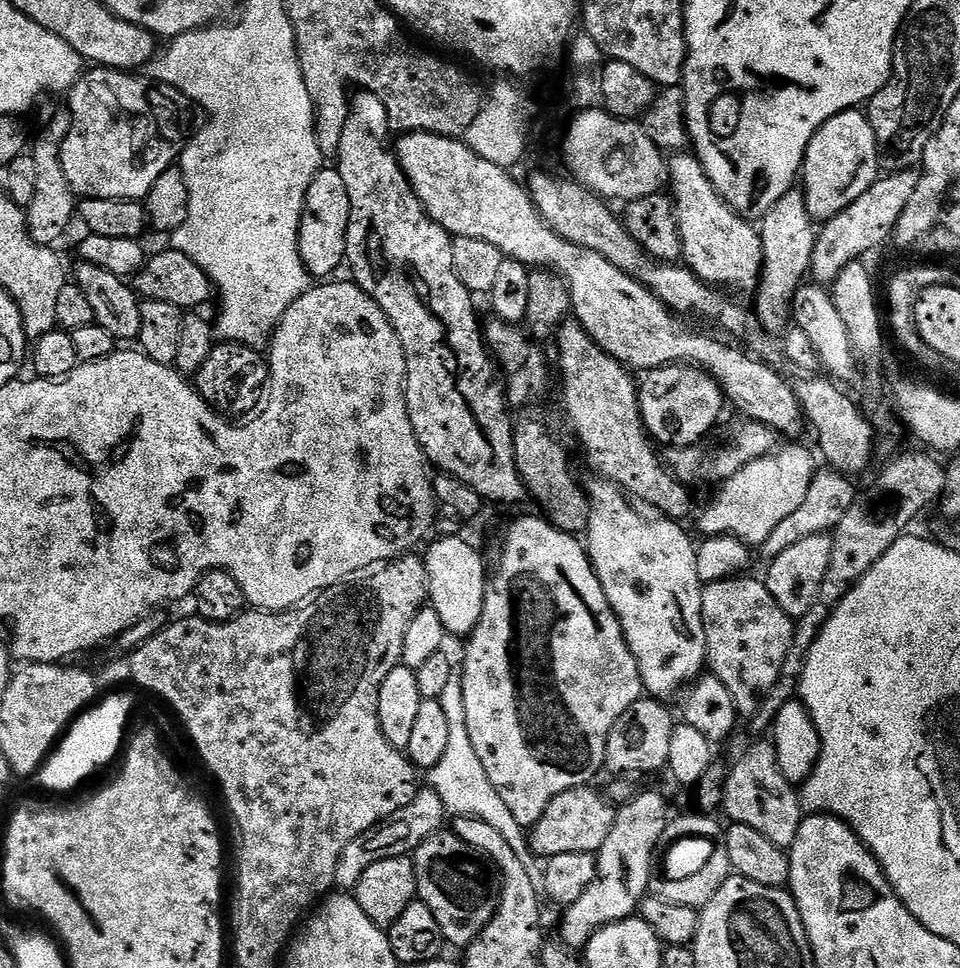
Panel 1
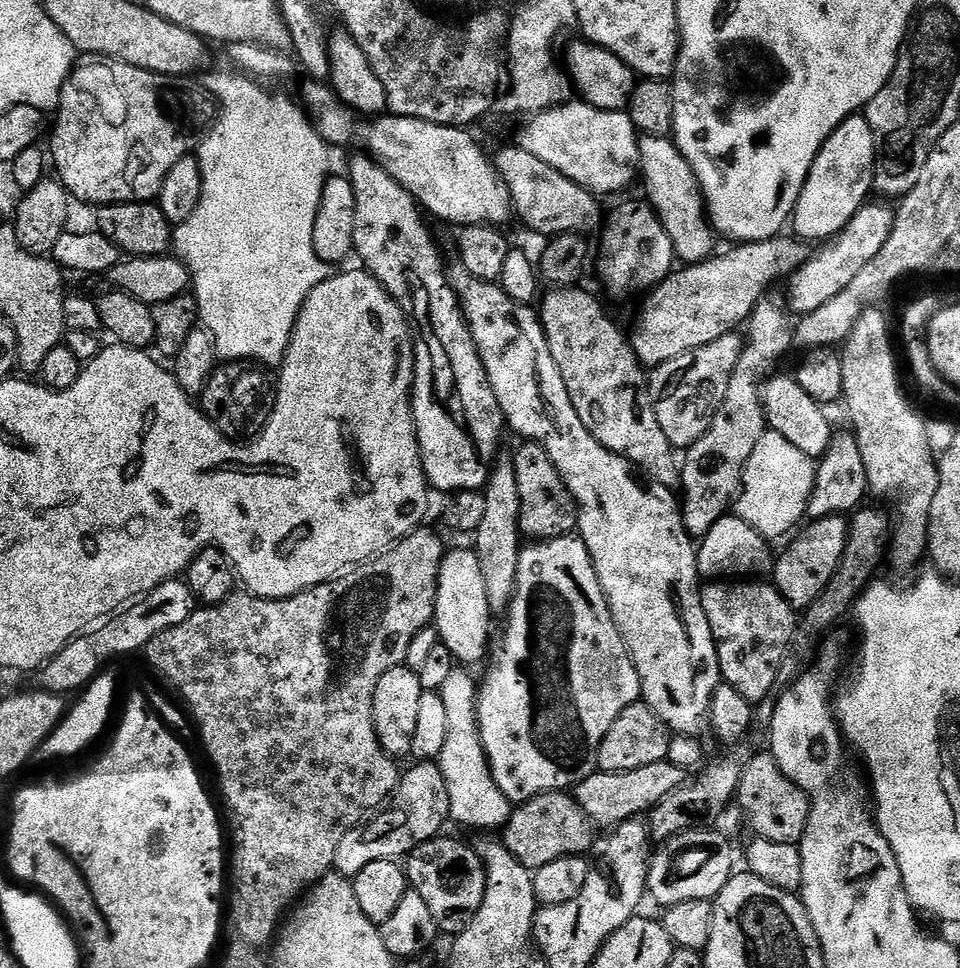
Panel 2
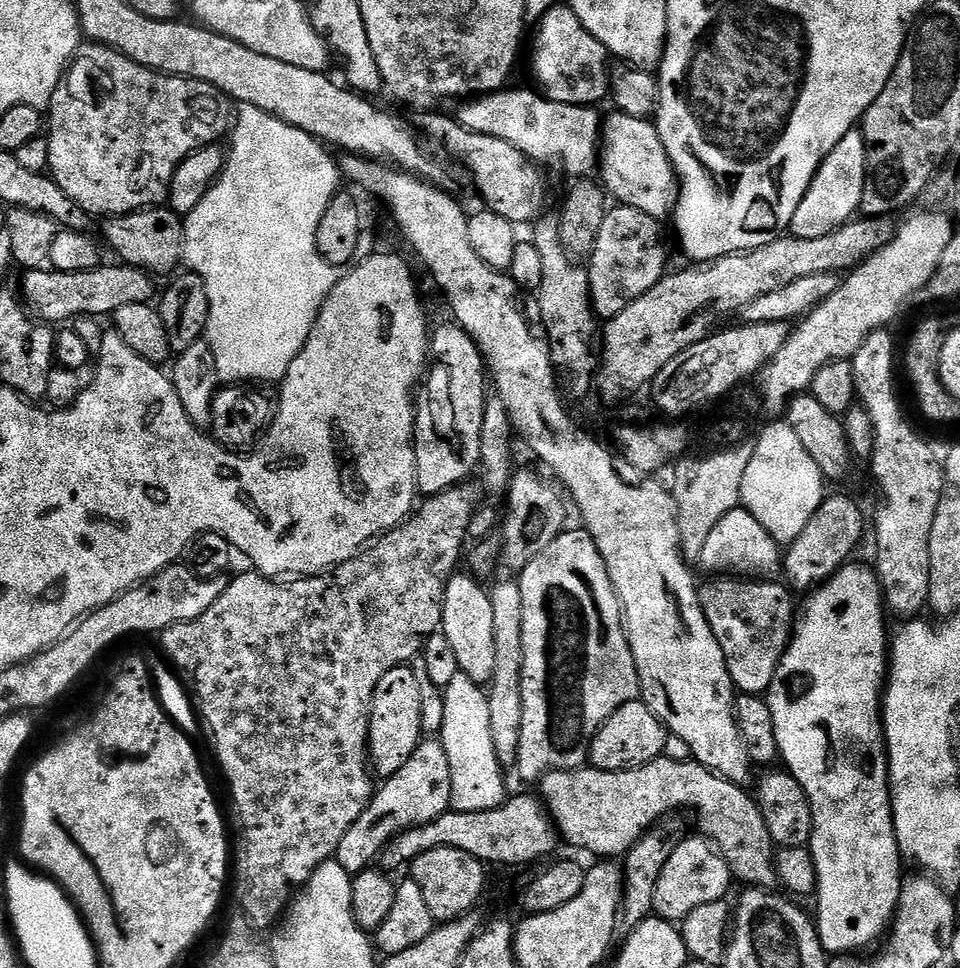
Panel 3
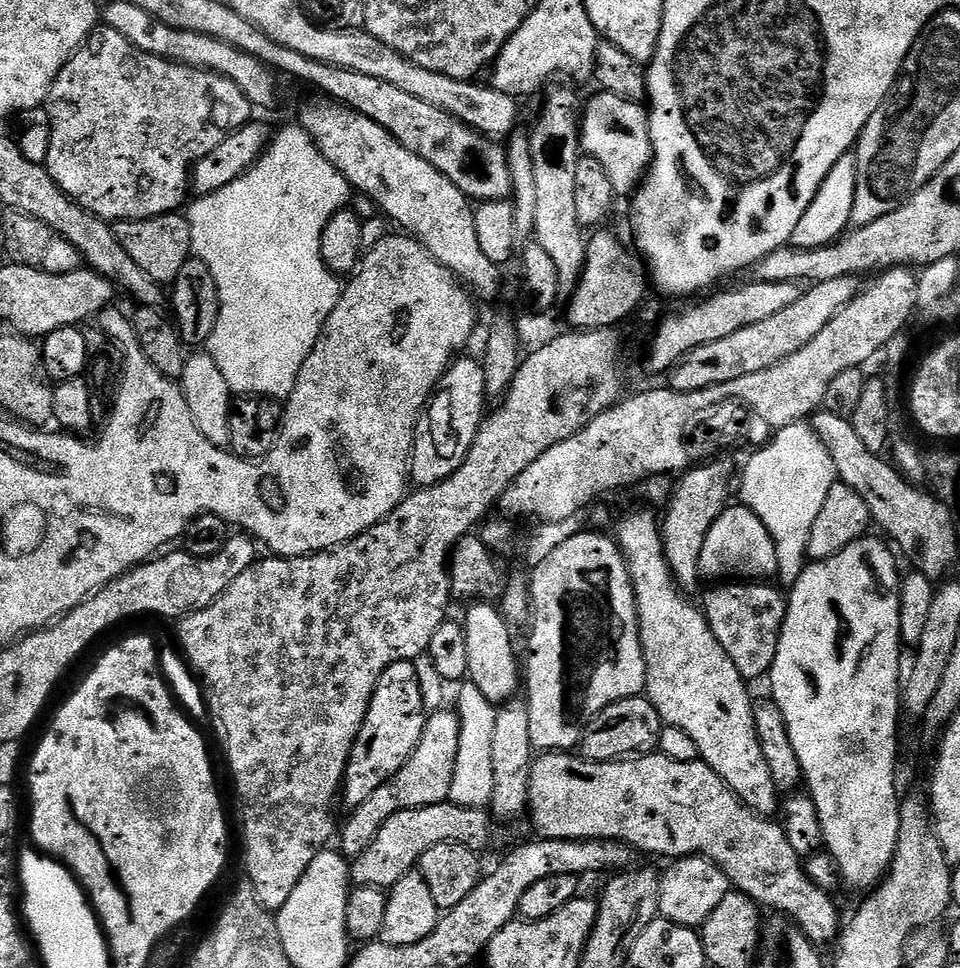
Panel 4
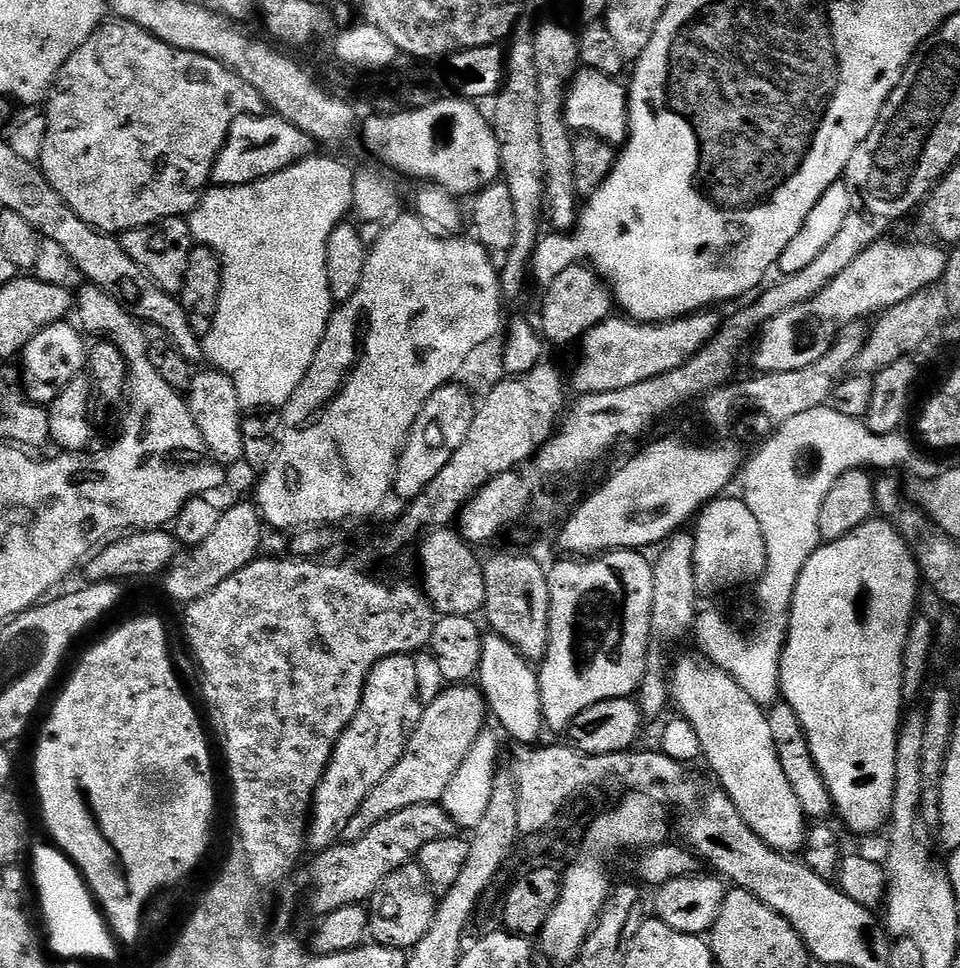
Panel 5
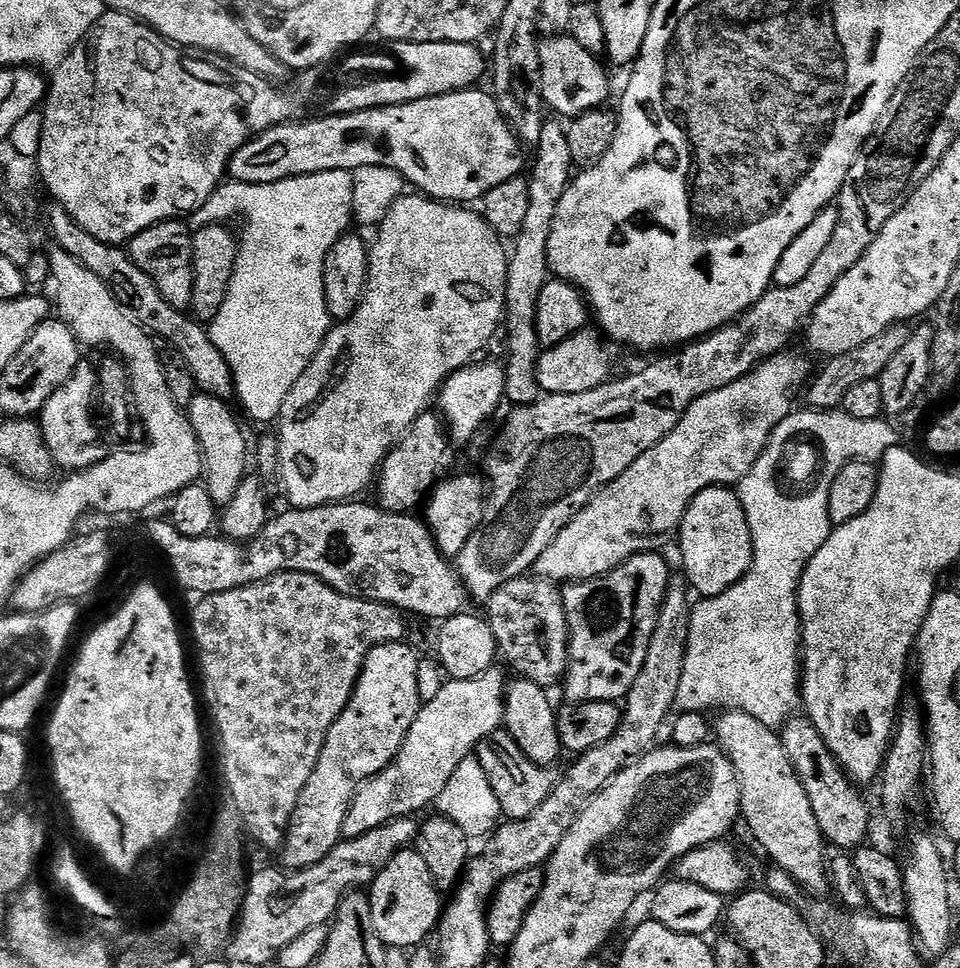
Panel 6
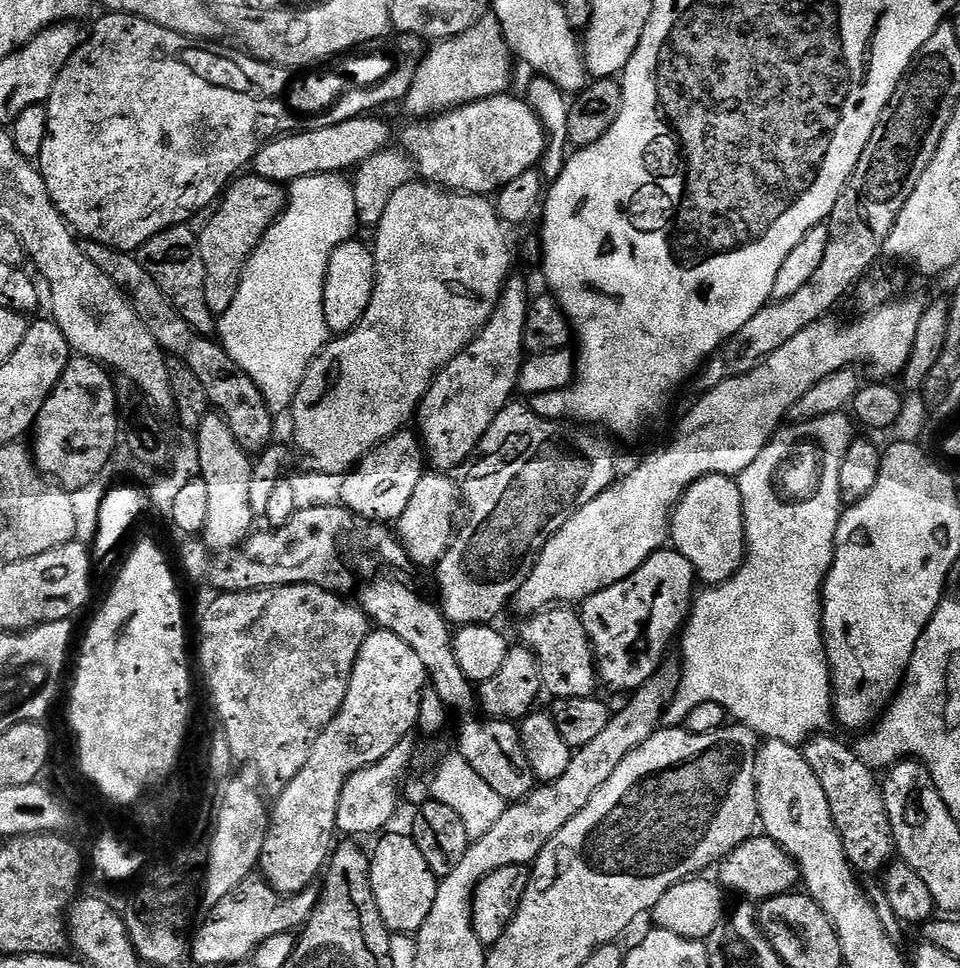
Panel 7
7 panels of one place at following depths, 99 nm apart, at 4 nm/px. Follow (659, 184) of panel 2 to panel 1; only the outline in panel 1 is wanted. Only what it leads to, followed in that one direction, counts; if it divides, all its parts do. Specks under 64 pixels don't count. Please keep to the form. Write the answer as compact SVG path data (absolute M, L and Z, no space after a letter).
M681 150L668 160L668 179L670 181L672 203L676 206L677 224L680 230L680 241L682 242L683 263L698 279L706 284L713 286L737 284L740 288L755 289L764 267L764 251L762 250L762 242L760 241L757 225L749 222L739 212L734 211L721 198L718 190L714 190L714 186L706 174L702 162L691 151Z

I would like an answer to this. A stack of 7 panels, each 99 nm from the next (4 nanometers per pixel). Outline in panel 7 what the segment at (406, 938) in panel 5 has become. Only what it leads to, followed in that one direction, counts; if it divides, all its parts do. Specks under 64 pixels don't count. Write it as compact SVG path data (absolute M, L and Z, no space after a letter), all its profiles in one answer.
M391 832L381 835L375 841L375 843L377 842L376 849L371 849L370 886L374 890L374 902L378 906L378 914L387 926L389 933L415 934L420 931L422 922L426 922L426 918L434 906L434 898L438 894L438 878L434 874L434 870L430 870L426 858L422 858L422 850L418 850L411 835L404 833L403 836L400 832Z

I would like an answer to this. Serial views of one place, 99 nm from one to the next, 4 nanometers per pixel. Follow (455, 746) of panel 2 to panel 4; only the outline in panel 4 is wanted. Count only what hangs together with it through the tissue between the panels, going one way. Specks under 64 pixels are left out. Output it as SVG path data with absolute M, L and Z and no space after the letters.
M471 682L459 685L454 711L460 720L458 734L458 762L454 762L454 782L450 782L448 800L463 808L487 809L490 794L494 794L494 774L492 773L492 752L490 745L494 734L494 718L497 705L488 701L486 694Z

